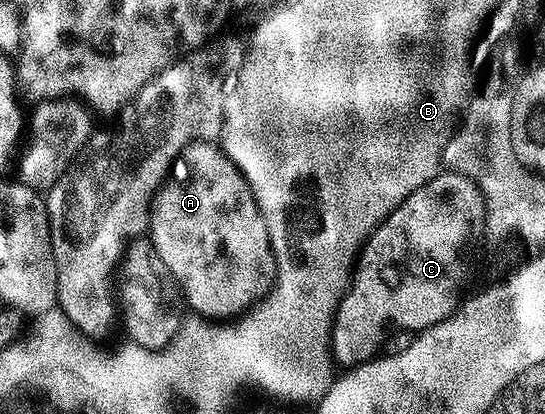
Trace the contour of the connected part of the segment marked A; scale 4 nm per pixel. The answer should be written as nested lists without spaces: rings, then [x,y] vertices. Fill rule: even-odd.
[[[197,141],[194,145],[186,145],[179,156],[172,162],[170,170],[155,194],[151,208],[149,210],[149,245],[157,258],[158,264],[167,268],[167,273],[173,280],[179,281],[183,288],[183,297],[196,309],[198,316],[203,319],[231,319],[236,315],[252,308],[253,302],[260,296],[263,285],[263,260],[269,257],[269,227],[259,218],[260,206],[255,204],[255,197],[251,193],[251,188],[247,186],[247,181],[240,176],[238,169],[228,160],[226,153],[218,144],[206,141]]]

